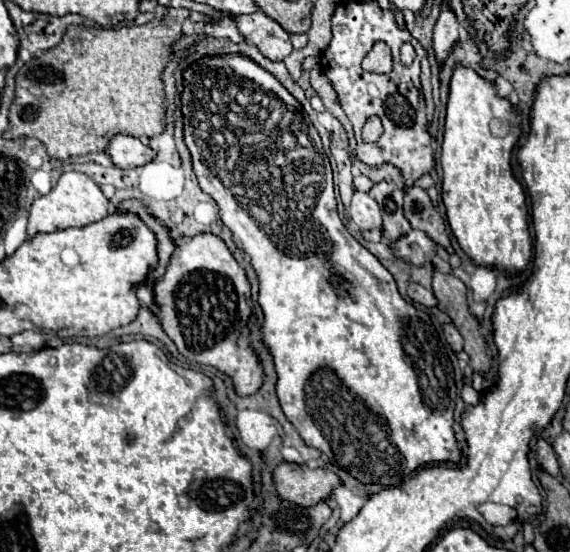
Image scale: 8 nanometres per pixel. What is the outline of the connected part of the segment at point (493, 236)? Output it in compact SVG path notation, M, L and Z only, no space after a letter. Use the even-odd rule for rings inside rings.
M458 65L450 81L440 157L444 169L442 201L452 235L470 261L478 267L498 269L506 277L524 273L532 257L526 195L510 165L514 143L520 137L518 123L512 123L516 123L512 105L496 95L494 85L478 77L472 69ZM492 123L508 123L506 133L494 135Z

